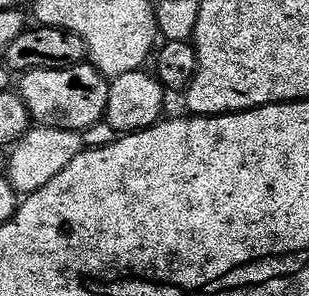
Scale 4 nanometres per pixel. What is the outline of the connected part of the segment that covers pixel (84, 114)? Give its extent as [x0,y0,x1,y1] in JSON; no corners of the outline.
[17,62,111,134]

